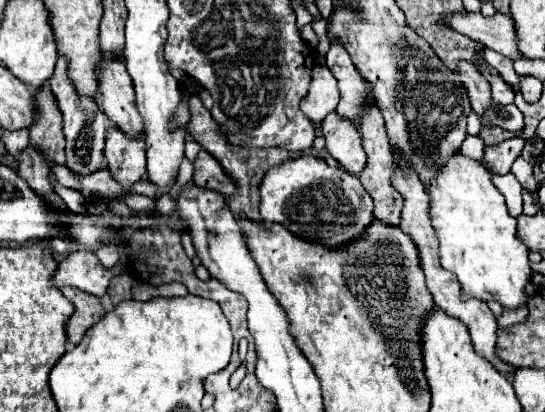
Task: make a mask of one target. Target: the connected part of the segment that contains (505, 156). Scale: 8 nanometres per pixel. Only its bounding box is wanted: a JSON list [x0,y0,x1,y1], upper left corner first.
[484,137,526,175]

